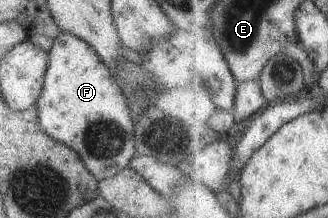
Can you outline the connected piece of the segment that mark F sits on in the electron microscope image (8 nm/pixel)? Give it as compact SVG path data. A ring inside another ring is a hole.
M60 32L55 37L47 55L47 69L41 94L35 103L41 130L55 142L59 141L62 145L73 149L83 161L85 169L91 173L92 177L95 177L97 182L113 177L115 173L128 167L131 157L136 155L134 151L135 122L129 113L127 101L121 93L119 84L95 55L95 51L85 41L69 33Z

